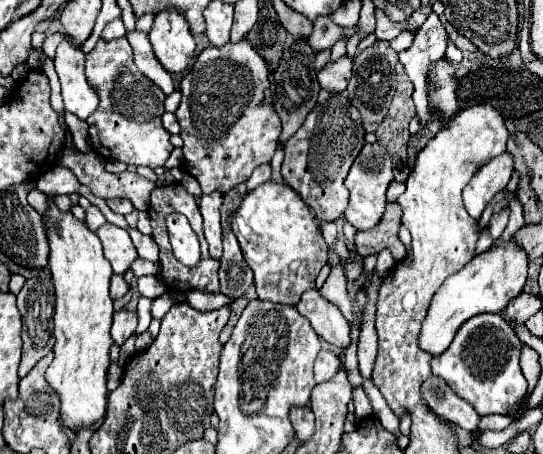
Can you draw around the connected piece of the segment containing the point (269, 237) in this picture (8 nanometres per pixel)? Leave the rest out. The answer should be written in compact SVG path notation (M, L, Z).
M267 181L249 191L233 215L233 233L237 235L247 265L253 269L261 299L297 305L305 291L315 289L315 279L327 265L329 247L317 227L313 211L289 185Z

